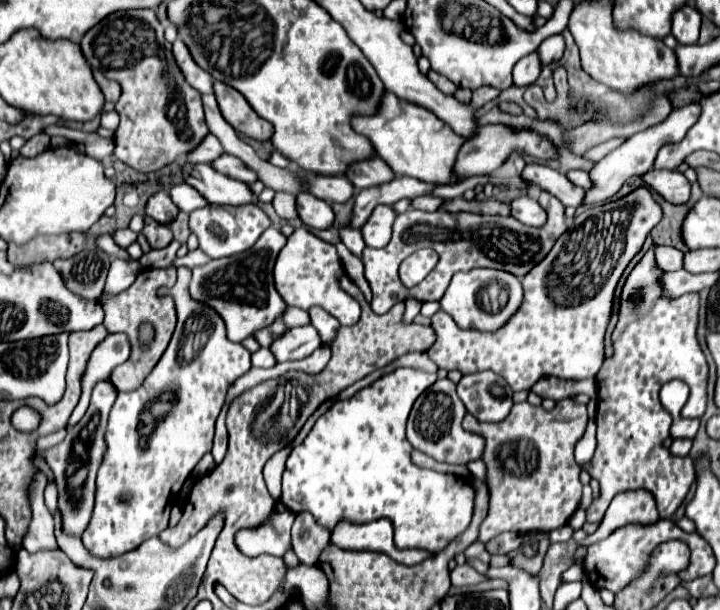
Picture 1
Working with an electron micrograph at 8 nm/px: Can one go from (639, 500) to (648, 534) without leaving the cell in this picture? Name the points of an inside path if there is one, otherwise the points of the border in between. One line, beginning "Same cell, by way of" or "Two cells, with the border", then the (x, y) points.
Two cells, with the border (588, 548), (589, 545), (606, 539), (619, 527), (629, 526), (629, 523), (656, 523), (660, 518)

